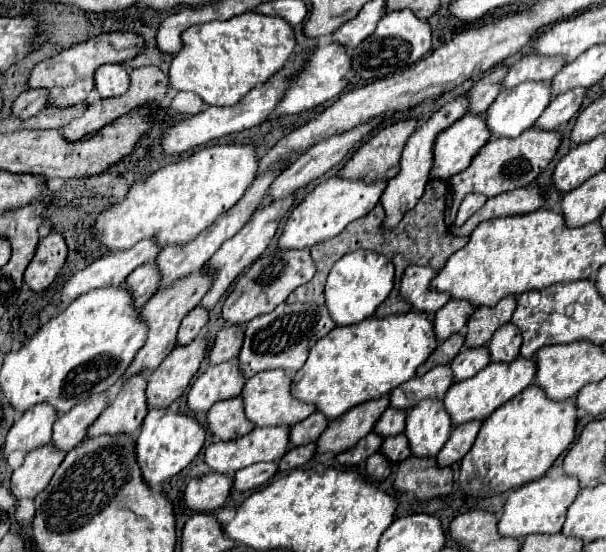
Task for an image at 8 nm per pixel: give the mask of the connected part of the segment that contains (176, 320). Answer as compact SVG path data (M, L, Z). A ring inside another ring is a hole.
M192 272L190 276L184 276L182 280L174 282L168 288L160 288L150 300L148 304L142 308L142 318L148 324L148 340L144 344L144 348L136 354L134 362L130 364L130 368L126 370L126 376L144 372L144 374L152 374L160 362L166 358L166 354L176 346L176 334L180 328L182 318L198 306L198 300L202 300L202 296L206 294L206 288L210 288L210 276L202 276L202 272Z

